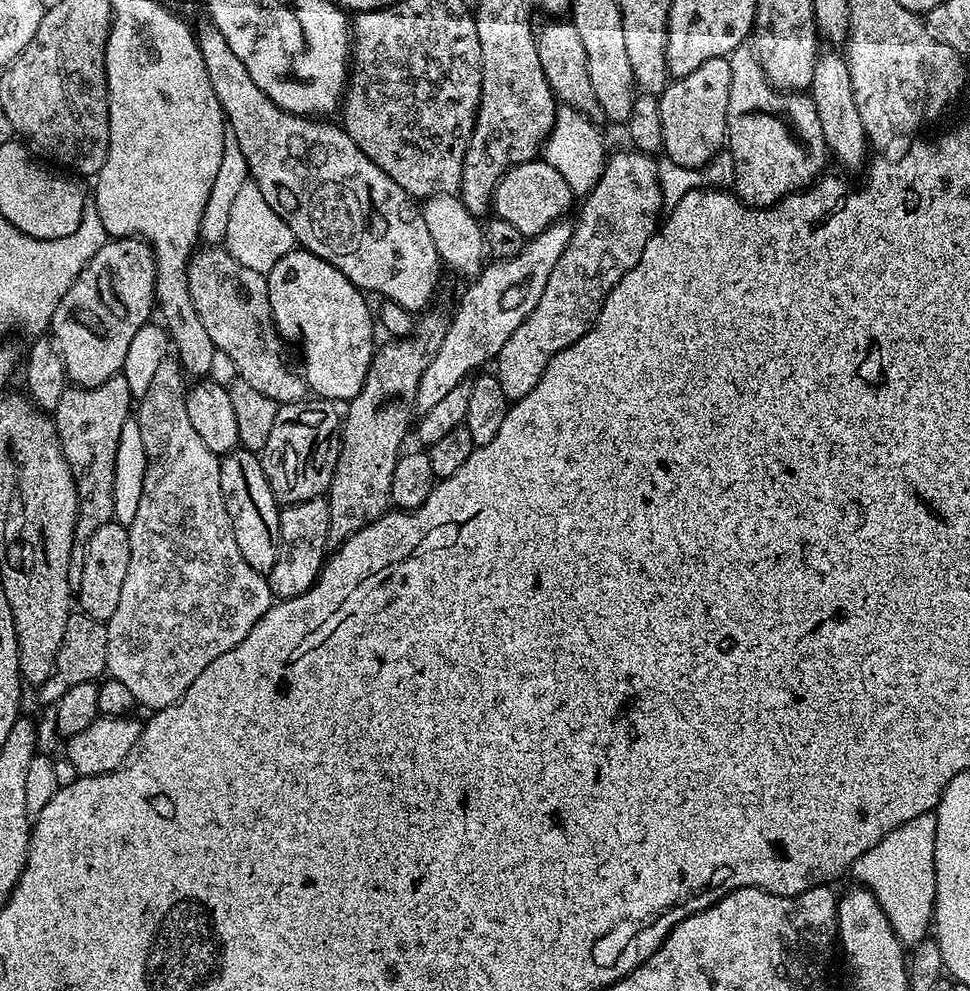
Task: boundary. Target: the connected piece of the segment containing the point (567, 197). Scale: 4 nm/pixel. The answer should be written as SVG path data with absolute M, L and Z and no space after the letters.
M537 158L514 165L501 178L492 195L491 207L494 212L496 208L495 215L499 219L522 230L525 238L531 238L542 234L554 221L567 217L572 200L574 201L574 194L570 190L570 182L566 182L566 178L562 178L562 174L558 174L558 170L554 170L554 166L550 166L547 160Z

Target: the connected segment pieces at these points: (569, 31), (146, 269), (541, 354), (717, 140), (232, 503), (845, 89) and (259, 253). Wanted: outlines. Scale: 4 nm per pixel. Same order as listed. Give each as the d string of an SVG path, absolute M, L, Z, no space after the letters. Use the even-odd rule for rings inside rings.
M552 18L535 29L538 58L546 74L546 82L552 87L552 95L561 105L581 112L589 120L596 122L604 116L604 107L594 94L594 85L590 82L590 70L586 66L586 46L582 46L582 37L570 22ZM599 118L599 119L598 119Z
M126 236L123 238L112 238L107 242L100 244L98 254L94 254L90 258L90 262L82 270L82 274L78 274L76 281L70 286L70 290L66 290L64 297L58 302L58 306L52 315L52 322L50 325L50 336L54 341L56 349L60 352L60 357L64 363L65 377L73 385L82 388L93 388L102 382L106 382L110 377L117 375L123 369L126 362L126 350L130 350L130 342L134 342L134 334L138 334L138 330L143 324L149 323L151 312L154 312L154 301L156 298L156 253L152 245L146 243L134 236Z
M627 151L616 152L613 156L611 153L607 159L600 181L587 196L583 197L581 204L584 205L580 208L580 221L578 219L575 221L570 242L566 250L562 250L562 258L558 258L558 266L554 266L550 282L546 282L546 290L542 298L538 298L538 306L534 306L534 310L525 318L522 326L518 326L514 334L510 334L506 346L502 346L502 350L495 358L494 375L502 386L502 394L506 394L510 402L530 394L530 390L538 386L549 362L562 350L578 342L582 334L592 329L610 290L618 286L618 282L627 272L634 270L634 266L642 258L642 250L646 250L646 242L650 242L652 233L658 227L663 196L662 190L659 189L657 161L647 152Z
M719 56L718 58L710 58L706 62L702 62L702 66L698 66L698 70L694 70L690 74L673 79L673 84L665 90L664 93L659 93L658 99L660 102L660 113L662 114L662 138L664 139L663 155L667 159L677 163L678 166L688 168L702 168L716 156L718 152L725 147L726 137L728 135L728 127L726 126L726 106L730 102L730 62L727 58Z
M239 446L231 452L223 453L220 461L220 481L226 510L230 514L234 538L238 538L238 550L242 550L242 558L246 558L246 562L250 562L254 570L268 573L274 566L280 549L281 505L270 490L259 455Z
M820 54L816 57L816 64L818 70L812 79L810 95L814 106L820 111L822 134L825 142L828 143L828 151L834 154L834 160L837 160L842 167L862 167L861 169L863 169L869 159L868 148L870 149L870 141L862 122L858 118L858 105L856 105L852 97L850 74L846 70L845 57L843 55L824 56Z
M251 182L239 188L230 206L230 219L226 227L228 230L224 247L236 261L250 270L266 274L296 246L293 232L286 226L286 222L272 209L270 202L262 198L262 190L258 190L258 186Z

